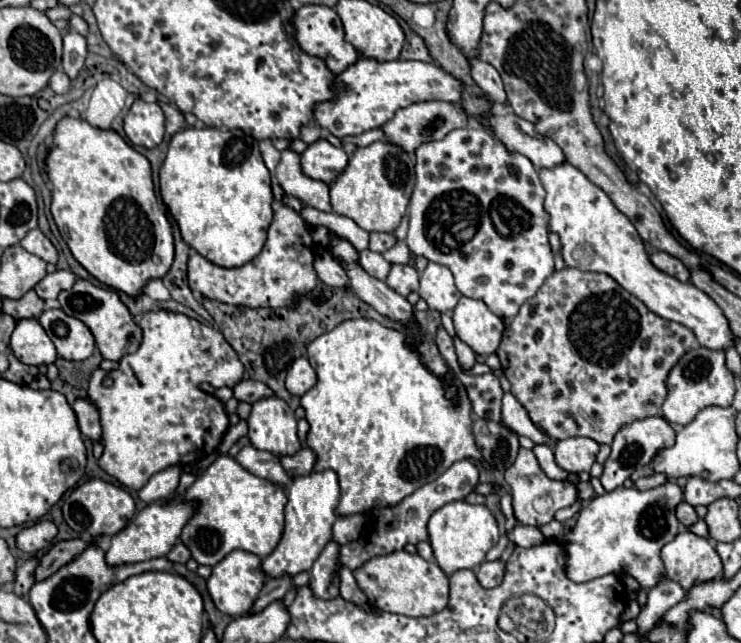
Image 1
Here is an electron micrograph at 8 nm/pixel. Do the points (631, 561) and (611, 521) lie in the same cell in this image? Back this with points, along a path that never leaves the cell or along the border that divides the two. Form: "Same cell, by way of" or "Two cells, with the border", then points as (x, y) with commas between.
Same cell, by way of (623, 545)

